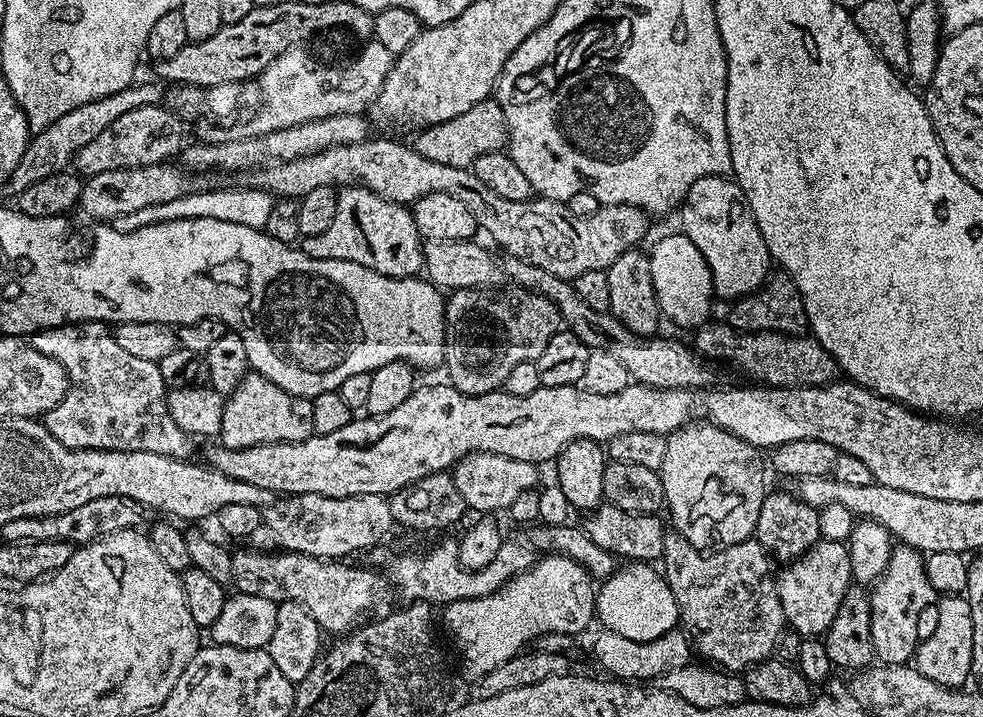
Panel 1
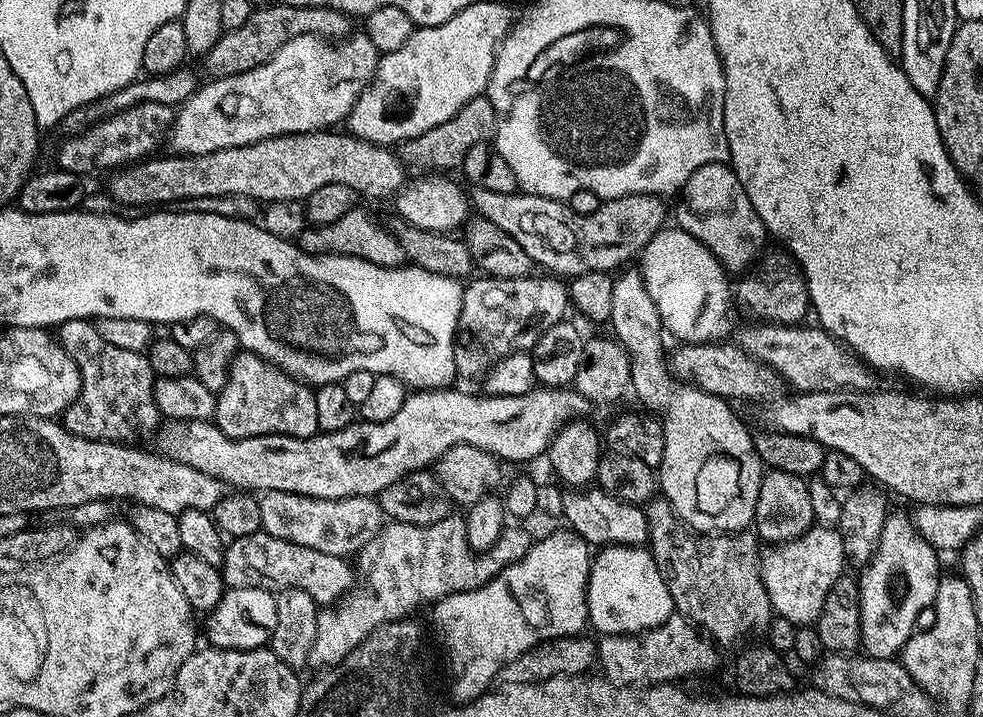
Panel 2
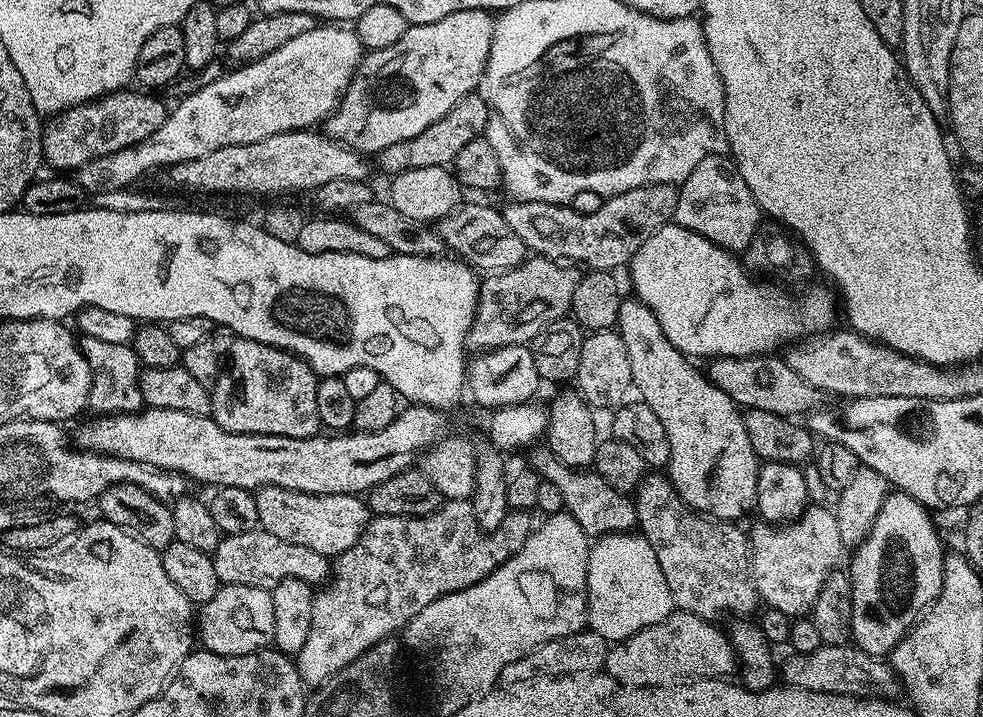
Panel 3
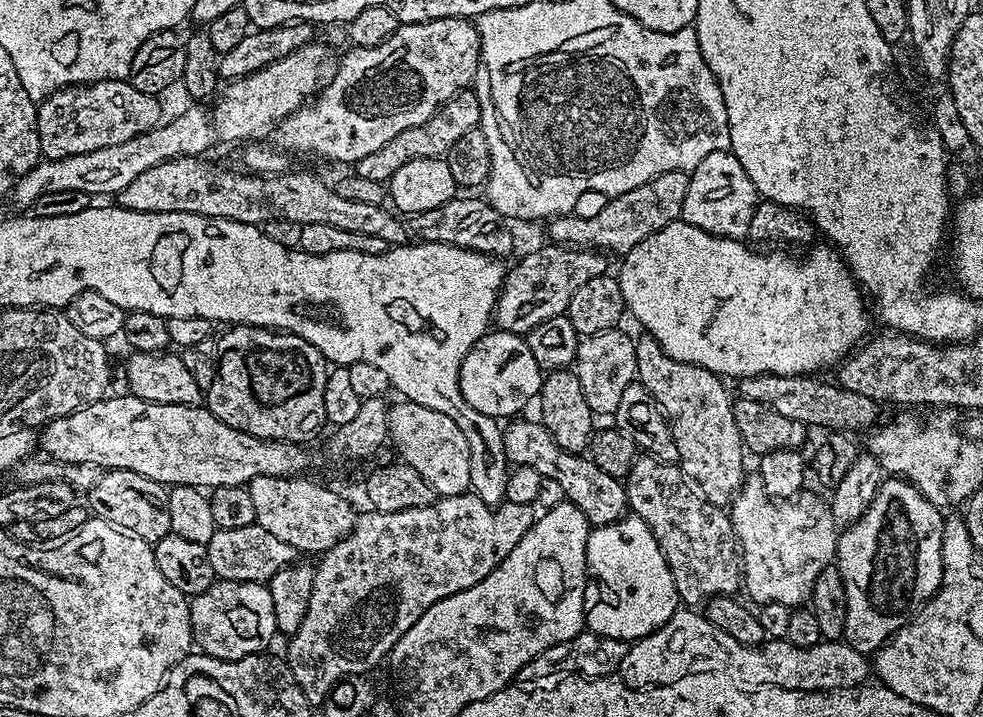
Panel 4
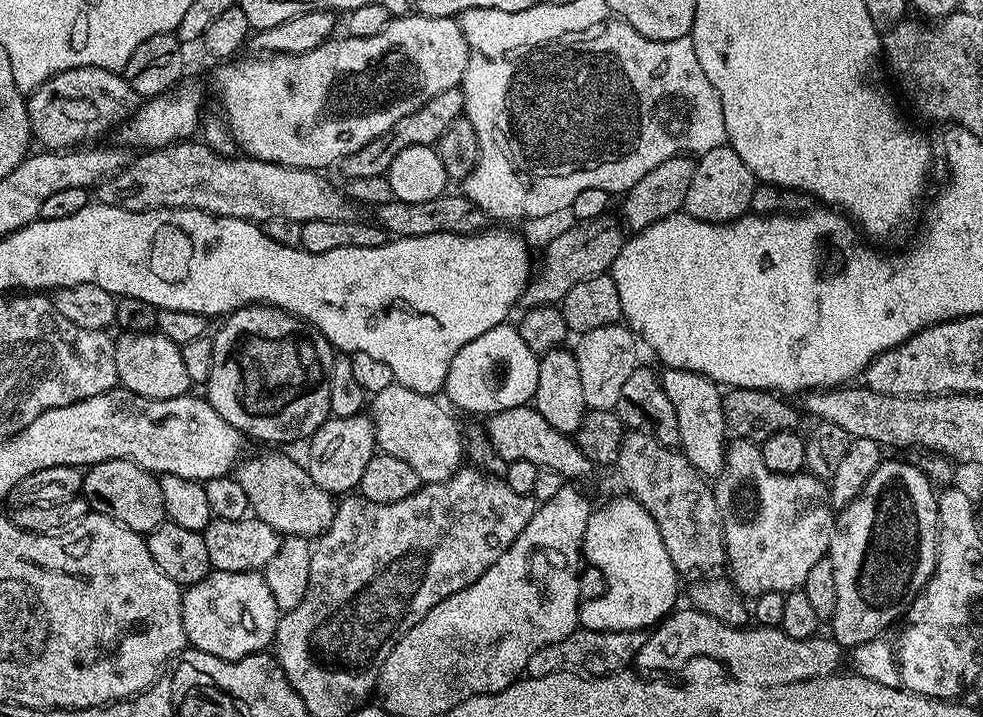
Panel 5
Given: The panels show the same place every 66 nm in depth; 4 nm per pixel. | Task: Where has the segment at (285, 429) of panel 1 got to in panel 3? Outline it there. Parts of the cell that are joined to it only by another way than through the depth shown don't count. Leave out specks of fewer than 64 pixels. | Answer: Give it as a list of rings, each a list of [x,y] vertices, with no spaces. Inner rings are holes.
[[[236,338],[233,341],[233,344],[226,348],[226,363],[216,380],[216,385],[210,389],[212,398],[210,415],[218,422],[218,426],[231,432],[245,432],[259,436],[306,438],[317,435],[322,428],[318,418],[318,398],[316,397],[318,373],[309,366],[307,360],[257,340]]]

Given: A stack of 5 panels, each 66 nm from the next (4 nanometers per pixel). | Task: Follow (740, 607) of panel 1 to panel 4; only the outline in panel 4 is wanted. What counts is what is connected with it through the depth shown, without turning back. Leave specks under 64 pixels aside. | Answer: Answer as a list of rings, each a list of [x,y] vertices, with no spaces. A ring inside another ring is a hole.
[[[637,455],[623,486],[631,515],[650,526],[670,566],[677,597],[688,603],[685,605],[700,606],[714,596],[741,591],[740,545],[736,542],[731,515],[723,507],[708,503],[684,475],[679,463]]]

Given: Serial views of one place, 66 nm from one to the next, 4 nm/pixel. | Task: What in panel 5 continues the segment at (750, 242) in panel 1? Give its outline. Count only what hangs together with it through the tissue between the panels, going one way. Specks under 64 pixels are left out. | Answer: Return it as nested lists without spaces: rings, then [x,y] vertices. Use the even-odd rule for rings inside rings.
[[[727,146],[715,148],[696,160],[694,179],[690,182],[690,190],[686,190],[683,211],[711,224],[731,224],[751,209],[757,183],[756,175],[748,169],[746,162],[742,162],[742,158],[738,158],[734,149]]]

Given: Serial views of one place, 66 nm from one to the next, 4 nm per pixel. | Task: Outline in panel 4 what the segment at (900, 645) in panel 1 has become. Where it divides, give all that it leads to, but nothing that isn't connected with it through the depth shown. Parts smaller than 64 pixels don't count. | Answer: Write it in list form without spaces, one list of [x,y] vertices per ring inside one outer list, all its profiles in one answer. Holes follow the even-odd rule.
[[[886,478],[878,486],[878,492],[874,494],[874,500],[870,502],[870,506],[860,520],[853,524],[847,525],[839,533],[836,541],[836,568],[841,572],[842,586],[845,587],[845,626],[843,639],[847,643],[853,644],[854,647],[865,654],[875,653],[880,645],[884,644],[905,624],[905,622],[913,615],[914,609],[927,602],[932,595],[940,588],[942,582],[942,534],[945,517],[942,515],[941,509],[936,508],[923,494],[913,486],[909,480],[902,480],[899,478]]]

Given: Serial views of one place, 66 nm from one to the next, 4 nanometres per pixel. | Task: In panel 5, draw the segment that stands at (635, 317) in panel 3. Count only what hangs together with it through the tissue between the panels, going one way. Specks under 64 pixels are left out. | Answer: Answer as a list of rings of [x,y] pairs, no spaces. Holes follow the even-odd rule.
[[[665,367],[663,371],[659,373],[660,385],[662,390],[666,390],[666,398],[670,398],[670,402],[674,406],[674,414],[678,418],[679,451],[683,452],[686,459],[700,471],[701,476],[705,478],[719,476],[724,468],[724,450],[726,447],[724,436],[727,437],[729,435],[729,430],[722,414],[721,389],[716,381],[697,372],[669,367]]]

